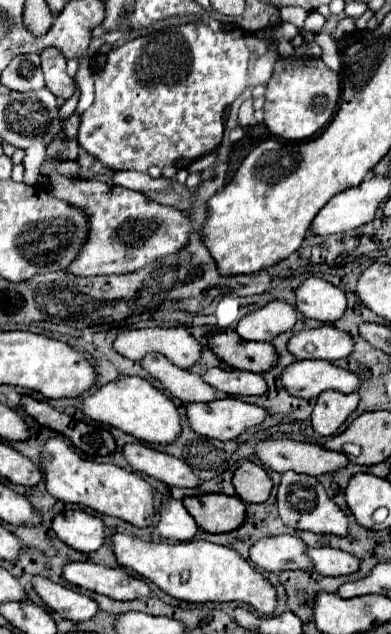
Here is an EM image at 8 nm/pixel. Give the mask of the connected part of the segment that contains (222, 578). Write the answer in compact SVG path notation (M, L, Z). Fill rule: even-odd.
M115 534L113 550L121 566L151 580L173 598L185 602L241 602L253 606L259 614L273 614L277 608L275 586L229 546L217 546L205 540L155 544L135 536Z

